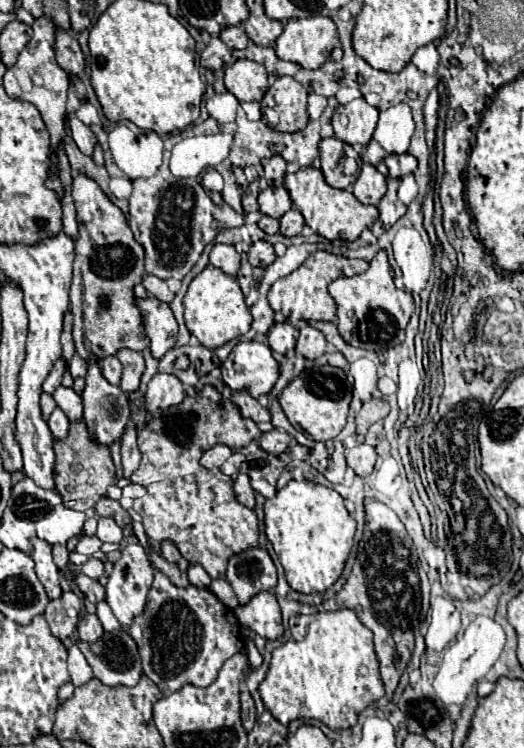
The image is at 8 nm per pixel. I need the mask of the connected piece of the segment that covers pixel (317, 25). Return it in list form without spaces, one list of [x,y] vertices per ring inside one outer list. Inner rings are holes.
[[[310,16],[304,20],[292,18],[284,24],[284,32],[276,40],[276,56],[280,60],[288,60],[294,64],[300,64],[302,68],[320,68],[326,60],[330,60],[330,52],[336,46],[338,30],[336,24],[326,16]]]

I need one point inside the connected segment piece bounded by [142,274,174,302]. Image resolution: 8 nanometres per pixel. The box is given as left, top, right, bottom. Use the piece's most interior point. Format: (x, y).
(158, 288)

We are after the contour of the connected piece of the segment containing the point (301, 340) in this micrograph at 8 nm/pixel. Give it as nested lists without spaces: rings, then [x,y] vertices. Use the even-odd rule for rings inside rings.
[[[302,324],[300,326],[300,336],[296,342],[296,354],[308,358],[308,360],[316,360],[320,356],[326,354],[326,338],[320,330],[312,328],[310,324]]]

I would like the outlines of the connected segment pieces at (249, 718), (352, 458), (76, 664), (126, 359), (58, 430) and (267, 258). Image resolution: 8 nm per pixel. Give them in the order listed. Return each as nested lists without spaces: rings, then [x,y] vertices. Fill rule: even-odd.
[[[244,688],[242,694],[240,694],[240,704],[242,704],[240,714],[242,714],[244,730],[250,732],[252,726],[254,726],[254,722],[256,722],[256,708],[254,708],[254,700],[252,700],[252,696],[250,696],[250,692],[248,692],[246,688]]]
[[[358,444],[356,448],[346,450],[346,460],[358,476],[368,476],[376,464],[376,450],[368,444]]]
[[[74,644],[74,646],[68,650],[68,670],[70,670],[70,676],[72,676],[72,684],[74,684],[74,686],[84,686],[88,680],[94,678],[92,668],[90,668],[88,662],[84,660],[84,654],[80,652],[78,644]]]
[[[128,348],[120,350],[116,356],[122,362],[120,388],[122,388],[122,392],[130,394],[140,386],[140,376],[144,372],[144,358],[142,358],[140,352],[134,352],[134,350],[128,350]]]
[[[56,408],[54,412],[52,412],[52,416],[50,416],[50,420],[48,420],[48,426],[50,426],[50,432],[52,432],[52,436],[54,436],[54,440],[64,440],[64,436],[68,434],[68,418],[66,418],[66,414],[60,410],[60,408]]]
[[[260,240],[260,242],[254,242],[252,248],[248,250],[248,262],[252,266],[260,266],[260,268],[266,268],[268,264],[272,264],[276,260],[276,254],[274,254],[274,248],[272,244]]]

